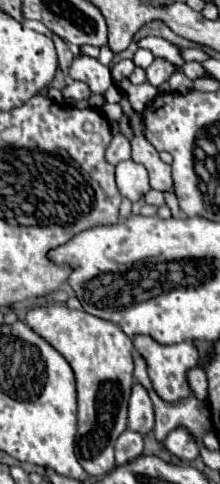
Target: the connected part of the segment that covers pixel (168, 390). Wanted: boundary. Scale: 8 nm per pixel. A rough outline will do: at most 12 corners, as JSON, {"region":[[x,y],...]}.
{"region":[[149,335],[133,345],[147,359],[163,401],[193,397],[187,373],[199,365],[193,343],[161,345]]}

